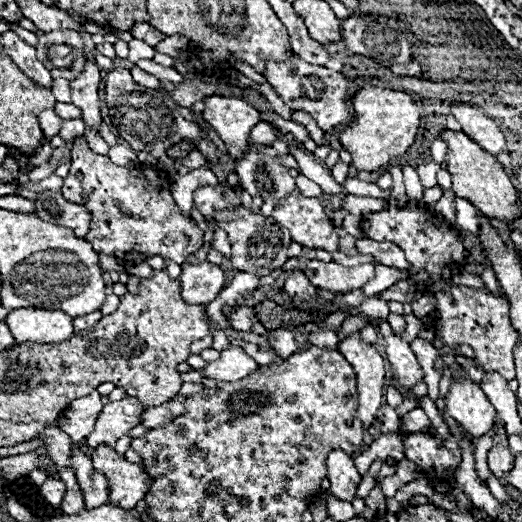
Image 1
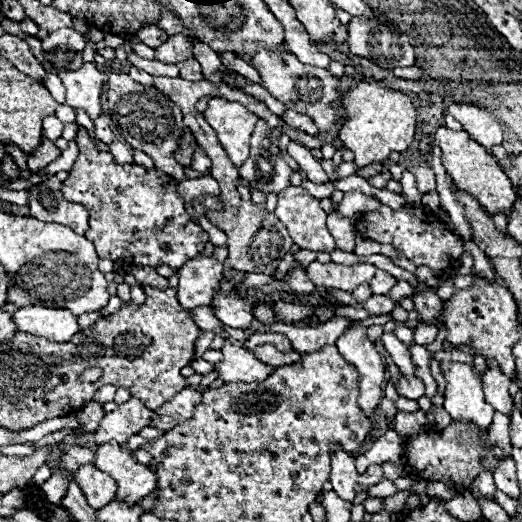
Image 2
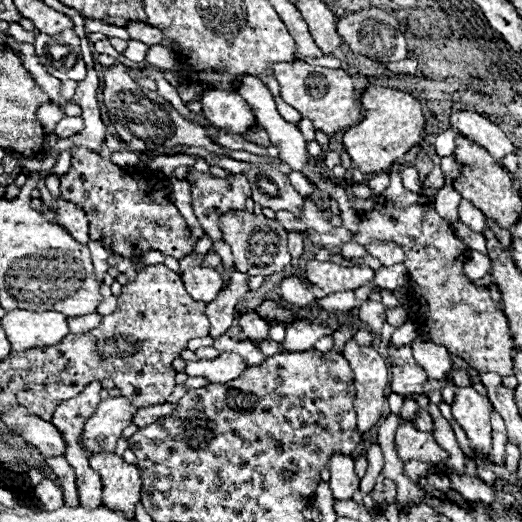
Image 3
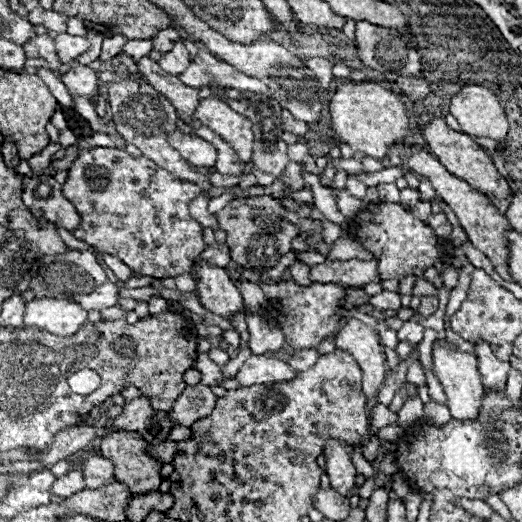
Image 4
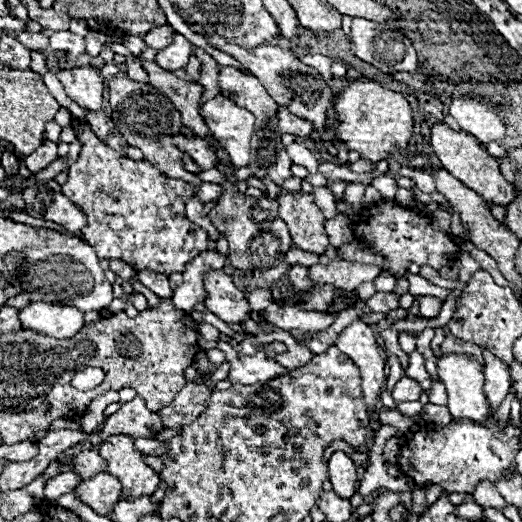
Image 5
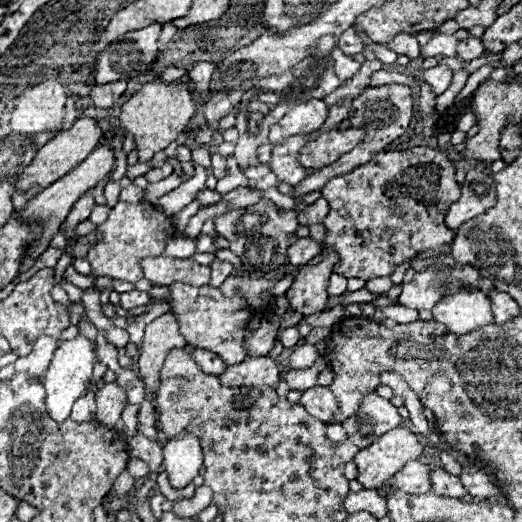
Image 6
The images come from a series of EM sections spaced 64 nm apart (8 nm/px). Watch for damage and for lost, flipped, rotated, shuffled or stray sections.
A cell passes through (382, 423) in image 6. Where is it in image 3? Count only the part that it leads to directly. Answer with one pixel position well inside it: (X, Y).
(101, 431)

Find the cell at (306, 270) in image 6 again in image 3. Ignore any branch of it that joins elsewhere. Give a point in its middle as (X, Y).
(257, 329)

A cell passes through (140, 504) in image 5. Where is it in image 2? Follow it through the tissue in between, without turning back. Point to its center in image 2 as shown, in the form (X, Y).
(125, 521)

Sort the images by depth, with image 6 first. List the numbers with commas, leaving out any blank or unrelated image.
6, 4, 5, 2, 1, 3

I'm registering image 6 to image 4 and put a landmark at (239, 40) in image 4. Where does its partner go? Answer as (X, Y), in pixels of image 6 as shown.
(282, 40)

